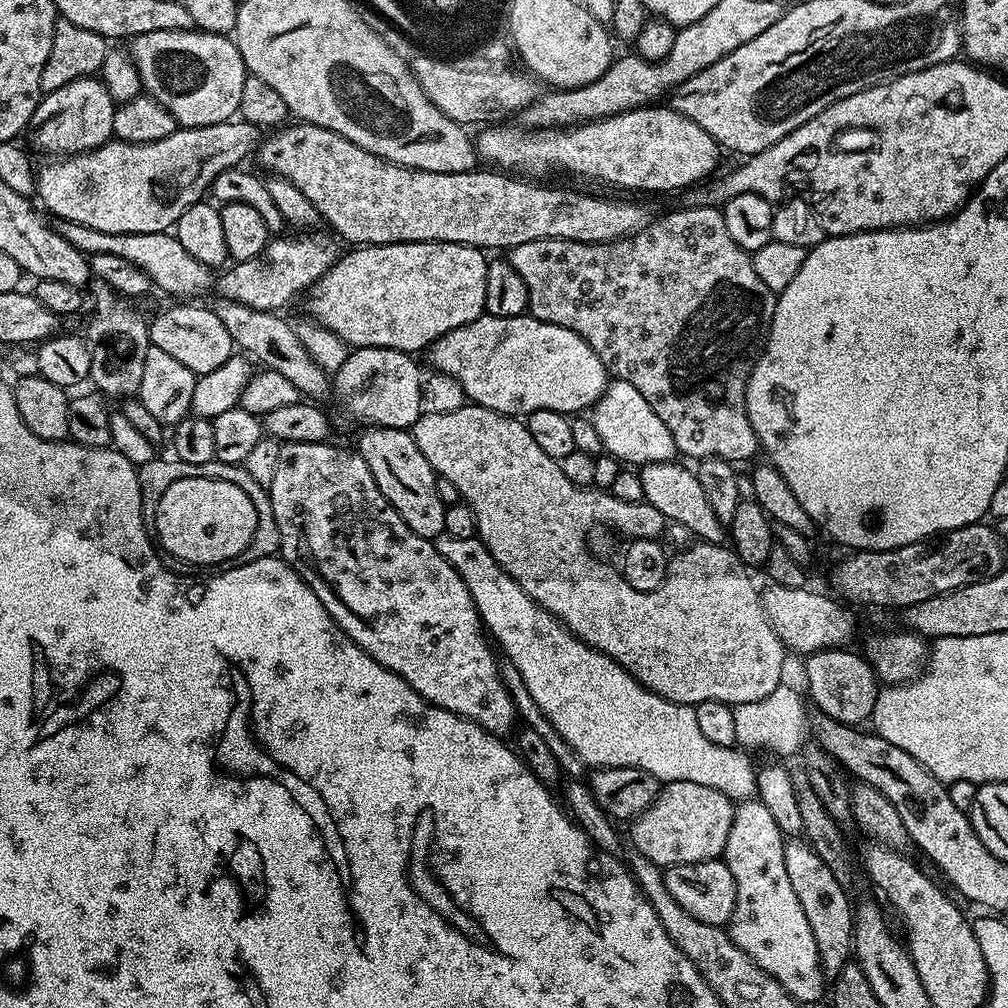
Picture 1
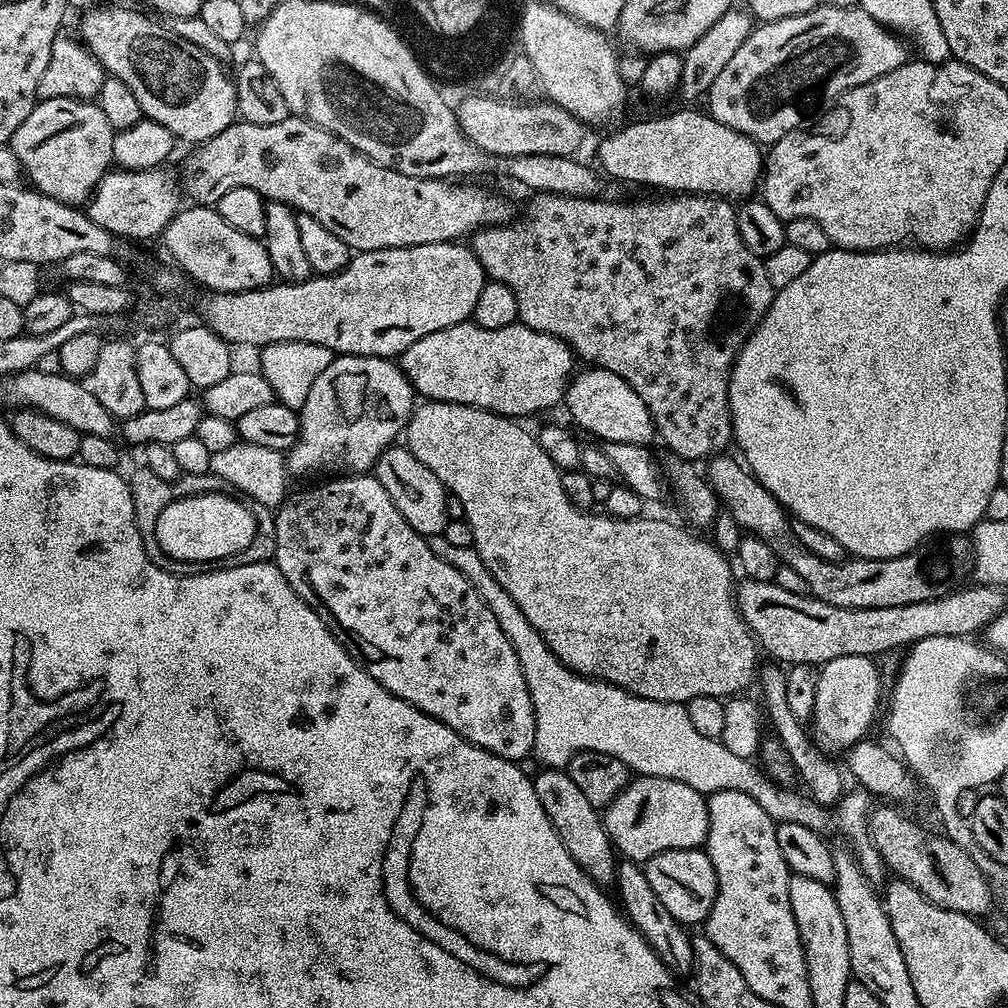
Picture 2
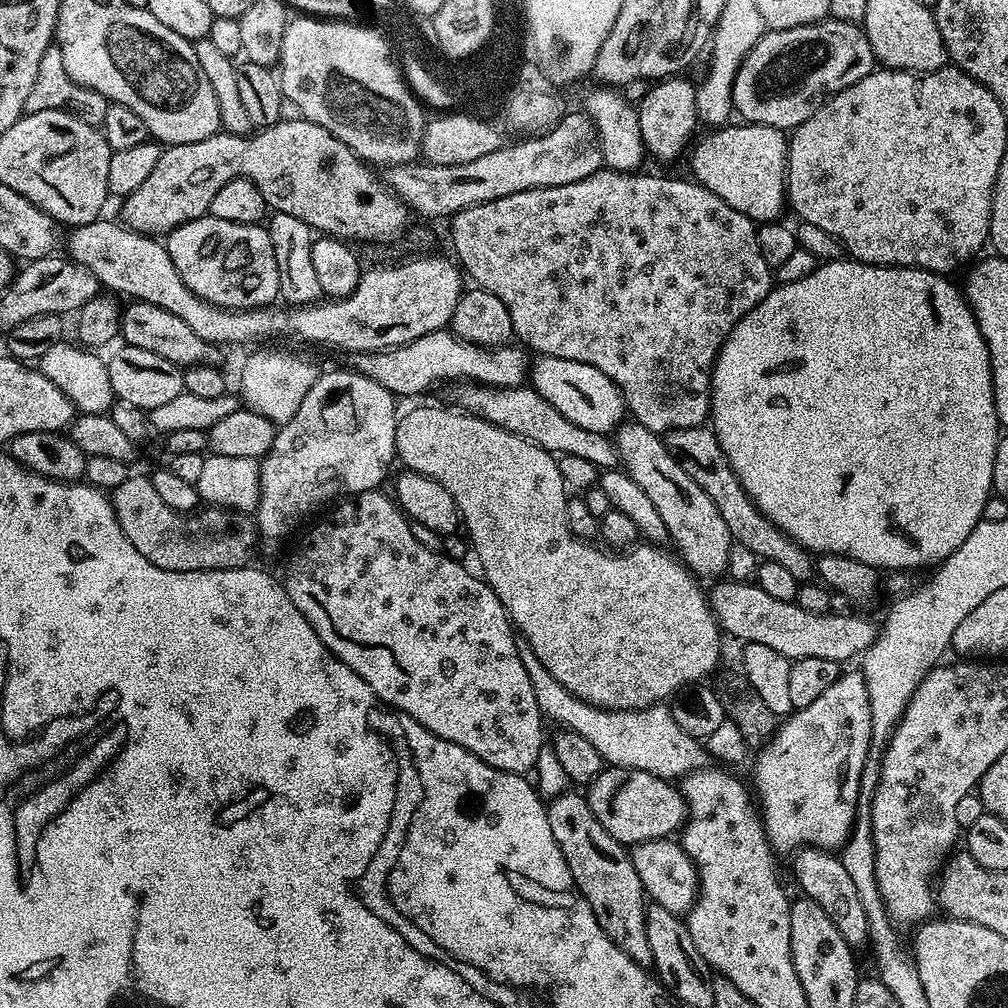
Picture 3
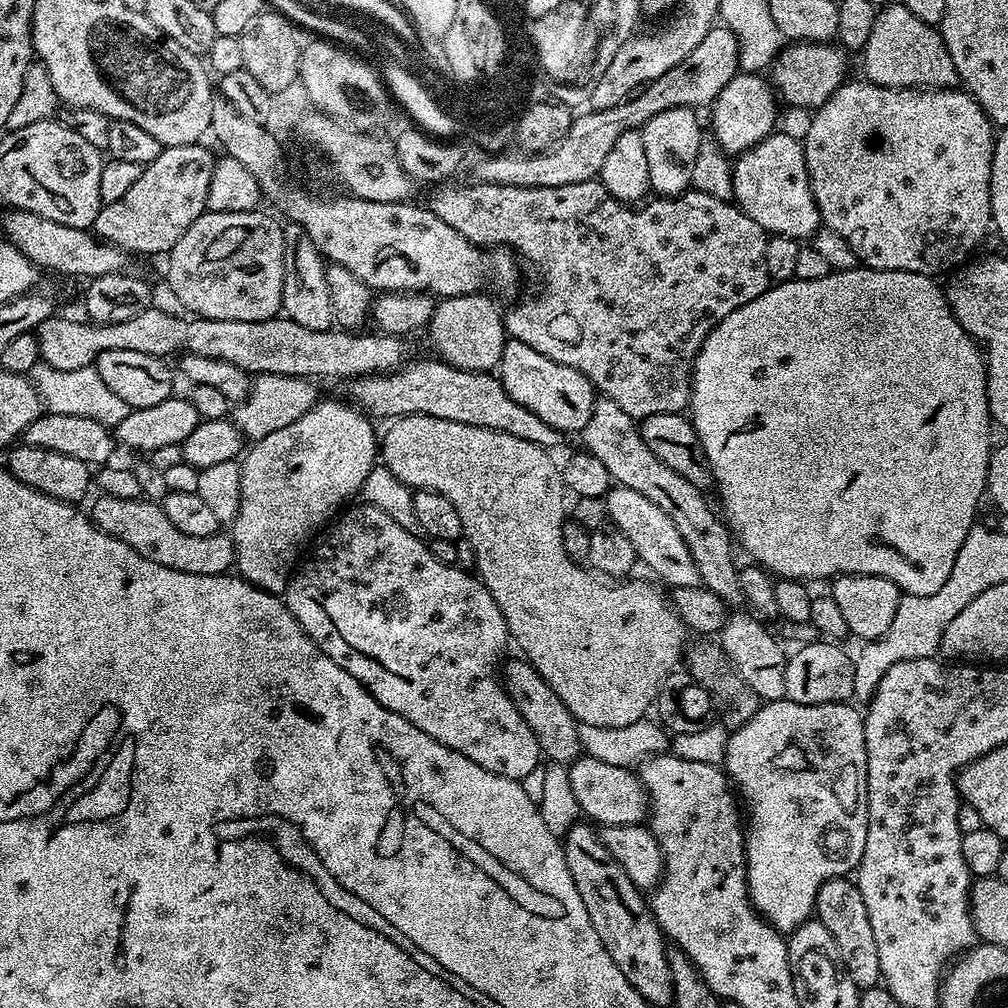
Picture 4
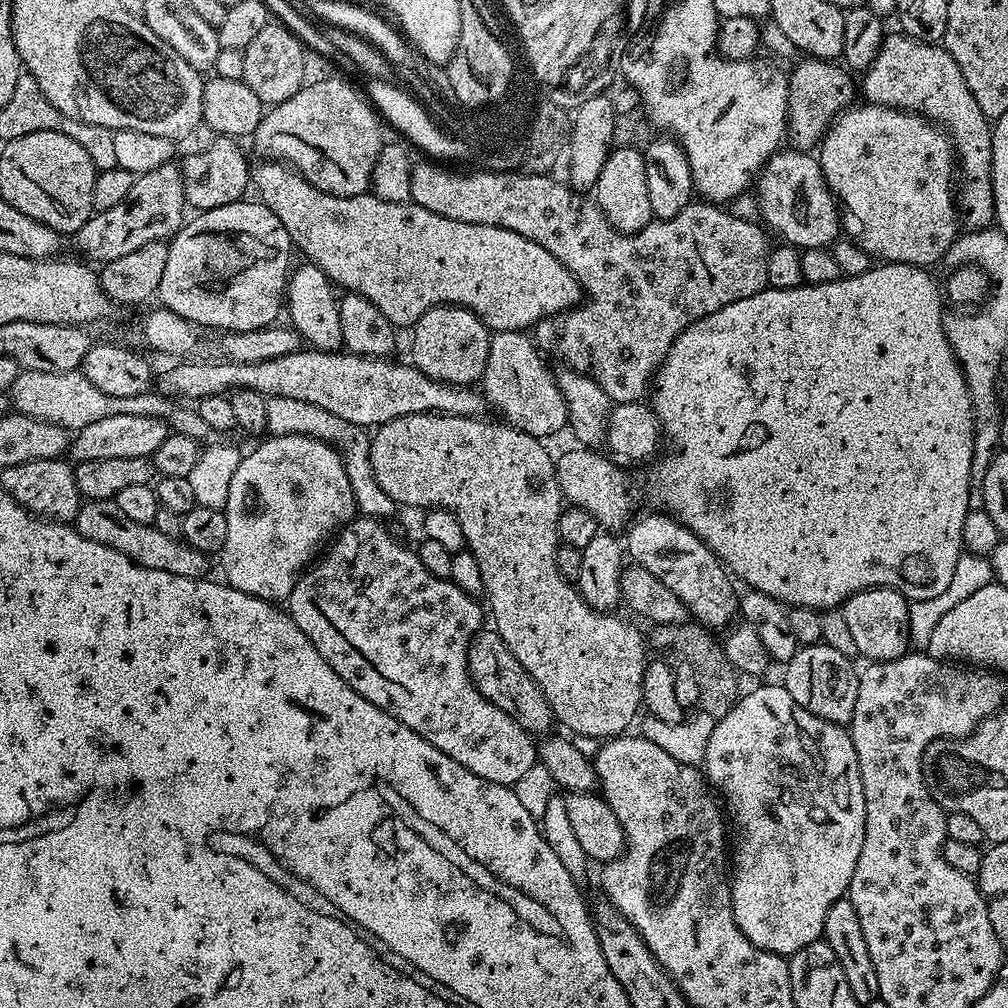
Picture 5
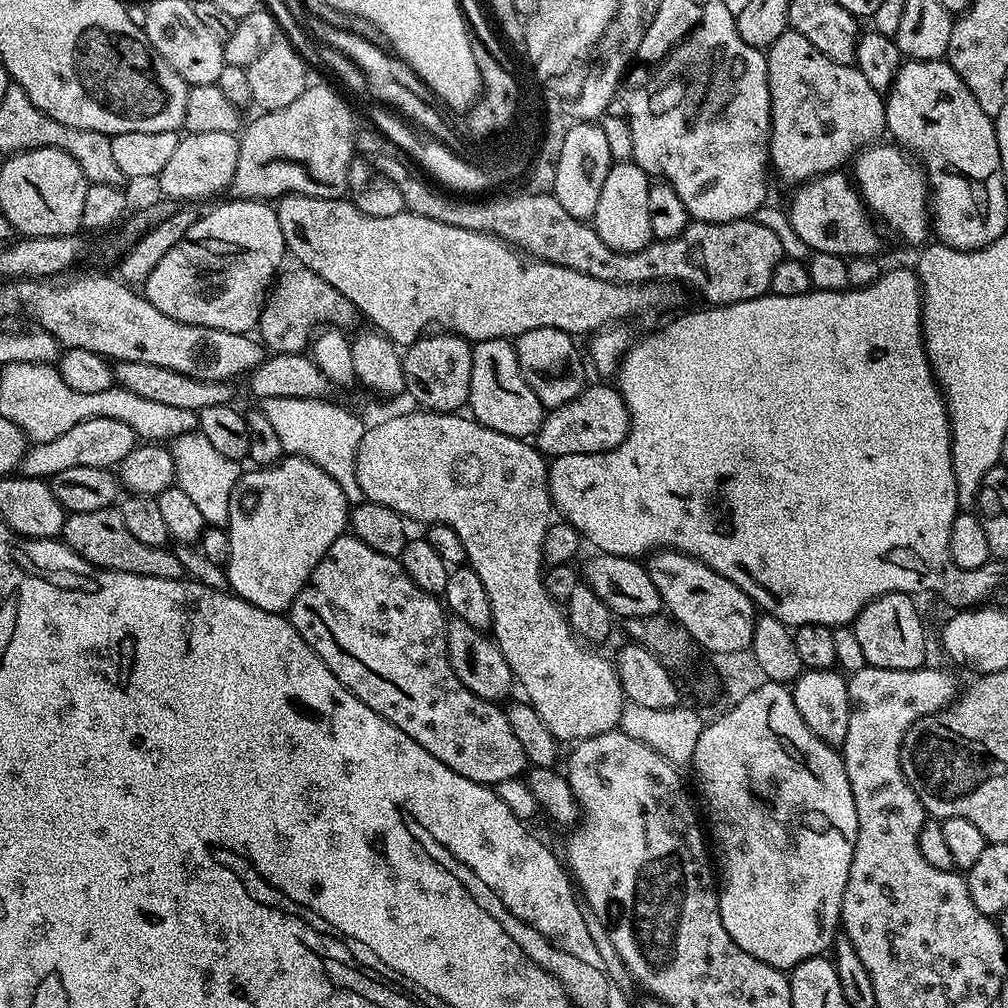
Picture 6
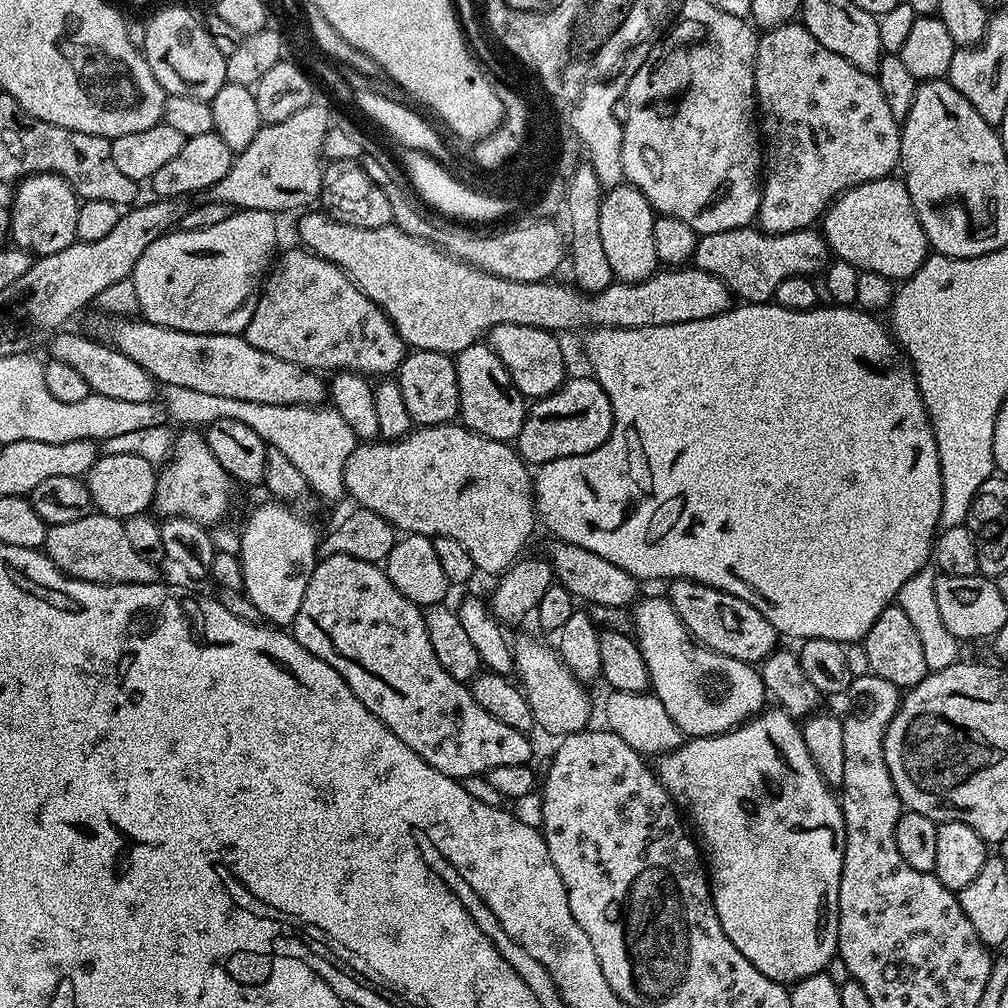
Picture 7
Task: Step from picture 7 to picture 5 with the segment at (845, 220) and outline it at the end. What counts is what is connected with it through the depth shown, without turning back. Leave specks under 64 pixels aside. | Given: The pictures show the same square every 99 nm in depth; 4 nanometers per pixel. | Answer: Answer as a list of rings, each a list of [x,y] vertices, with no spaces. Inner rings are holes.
[[[804,150],[784,151],[777,151],[758,177],[760,208],[764,211],[765,220],[763,223],[769,229],[772,227],[781,236],[781,241],[800,250],[831,245],[841,235],[842,216],[838,211],[837,197],[824,181],[820,161]]]

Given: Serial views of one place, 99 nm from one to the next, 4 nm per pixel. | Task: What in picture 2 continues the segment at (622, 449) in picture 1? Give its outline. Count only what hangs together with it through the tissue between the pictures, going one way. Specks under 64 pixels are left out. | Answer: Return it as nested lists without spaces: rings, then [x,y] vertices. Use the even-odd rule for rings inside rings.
[[[588,366],[585,372],[577,371],[573,375],[563,403],[568,404],[568,412],[576,419],[580,428],[585,428],[597,441],[617,444],[630,442],[631,444],[651,445],[654,440],[654,425],[650,418],[650,410],[646,410],[646,402],[634,394],[634,390],[618,374],[605,368]]]

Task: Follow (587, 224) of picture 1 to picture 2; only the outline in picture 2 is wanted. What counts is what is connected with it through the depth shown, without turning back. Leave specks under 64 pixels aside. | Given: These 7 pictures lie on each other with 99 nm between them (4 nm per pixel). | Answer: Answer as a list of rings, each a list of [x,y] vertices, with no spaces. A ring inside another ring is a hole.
[[[291,114],[282,122],[274,122],[270,126],[233,122],[222,130],[222,134],[193,147],[191,151],[184,164],[182,188],[193,205],[214,206],[226,190],[249,188],[263,196],[265,201],[282,202],[299,215],[322,222],[330,234],[342,238],[342,242],[356,252],[456,242],[471,237],[481,228],[491,228],[507,217],[504,215],[508,212],[508,204],[496,192],[467,192],[464,188],[455,188],[452,185],[455,183],[447,179],[427,180],[407,176],[374,163],[369,156],[351,148],[333,132]]]

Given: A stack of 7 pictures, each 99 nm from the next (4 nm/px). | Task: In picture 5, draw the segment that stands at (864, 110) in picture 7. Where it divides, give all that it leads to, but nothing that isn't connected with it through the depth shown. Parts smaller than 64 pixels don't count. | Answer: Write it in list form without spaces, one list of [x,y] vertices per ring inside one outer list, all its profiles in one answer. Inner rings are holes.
[[[804,58],[804,61],[796,69],[791,69],[788,78],[788,130],[786,136],[789,141],[793,140],[796,143],[793,145],[797,149],[815,149],[823,141],[828,129],[832,127],[837,117],[853,103],[852,95],[855,92],[857,95],[858,88],[857,85],[856,88],[852,85],[851,75],[853,76],[853,73],[839,63],[815,58]]]

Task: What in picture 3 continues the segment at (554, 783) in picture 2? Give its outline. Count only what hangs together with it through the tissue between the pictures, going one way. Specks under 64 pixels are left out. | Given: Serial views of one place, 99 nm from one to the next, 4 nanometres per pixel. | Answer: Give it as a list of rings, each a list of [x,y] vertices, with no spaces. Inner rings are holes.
[[[566,790],[561,796],[551,797],[547,801],[550,831],[554,833],[554,842],[558,842],[558,850],[562,850],[562,858],[566,858],[566,866],[570,866],[570,874],[576,883],[580,895],[586,898],[590,910],[594,910],[594,918],[598,918],[598,926],[604,933],[629,956],[635,964],[651,965],[650,942],[646,939],[646,897],[644,887],[638,878],[638,870],[634,870],[632,857],[627,847],[621,846],[608,833],[606,826],[594,818],[594,810],[590,810],[587,795],[580,796],[576,790]]]

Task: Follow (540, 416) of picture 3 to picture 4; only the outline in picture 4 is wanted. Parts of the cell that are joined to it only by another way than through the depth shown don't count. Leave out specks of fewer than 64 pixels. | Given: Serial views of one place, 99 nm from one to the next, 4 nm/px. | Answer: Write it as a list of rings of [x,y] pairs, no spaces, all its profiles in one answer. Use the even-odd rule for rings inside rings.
[[[439,358],[420,360],[417,364],[405,363],[395,372],[374,376],[358,376],[351,381],[352,396],[361,412],[369,417],[388,416],[433,416],[446,418],[450,422],[462,422],[466,426],[482,426],[498,430],[502,434],[514,434],[522,442],[534,442],[545,450],[552,450],[561,433],[552,426],[546,426],[542,418],[530,414],[526,406],[518,406],[510,394],[500,385],[499,375],[492,372],[470,372],[458,370]]]

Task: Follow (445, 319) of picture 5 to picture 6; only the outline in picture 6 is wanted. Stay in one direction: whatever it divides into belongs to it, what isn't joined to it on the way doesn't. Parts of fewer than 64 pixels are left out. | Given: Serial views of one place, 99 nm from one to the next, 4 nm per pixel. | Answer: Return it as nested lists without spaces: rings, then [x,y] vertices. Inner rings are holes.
[[[447,330],[433,331],[407,345],[402,359],[407,395],[412,395],[421,409],[456,414],[467,405],[470,398],[470,366],[474,366],[474,358],[472,344],[464,337]]]

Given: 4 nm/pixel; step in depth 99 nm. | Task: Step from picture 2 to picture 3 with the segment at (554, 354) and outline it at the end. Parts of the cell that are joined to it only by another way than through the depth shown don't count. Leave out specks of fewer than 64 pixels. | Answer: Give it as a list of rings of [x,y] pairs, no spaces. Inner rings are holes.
[[[441,330],[422,334],[422,338],[414,338],[414,342],[406,342],[397,348],[383,348],[381,352],[357,352],[351,357],[350,364],[355,371],[366,374],[366,378],[374,378],[374,382],[386,386],[386,390],[390,390],[397,398],[420,396],[423,392],[430,391],[435,384],[444,384],[447,380],[489,384],[492,388],[519,388],[529,379],[530,356],[523,347],[512,347],[484,348],[481,344],[458,339],[450,330]]]

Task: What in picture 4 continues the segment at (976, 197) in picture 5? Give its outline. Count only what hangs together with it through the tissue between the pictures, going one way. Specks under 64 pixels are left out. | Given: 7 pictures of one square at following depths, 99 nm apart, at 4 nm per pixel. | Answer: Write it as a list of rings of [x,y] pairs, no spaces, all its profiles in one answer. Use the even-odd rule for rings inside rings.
[[[899,2],[877,11],[874,30],[862,49],[862,56],[863,75],[883,88],[950,88],[958,80],[956,67],[939,31],[922,22],[922,18],[914,18]]]

